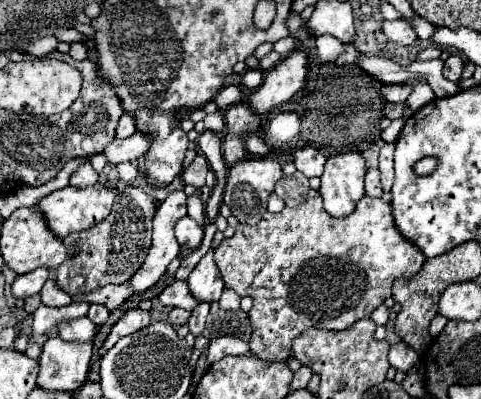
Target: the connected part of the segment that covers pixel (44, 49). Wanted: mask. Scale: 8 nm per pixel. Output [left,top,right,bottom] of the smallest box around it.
[19,36,59,56]

